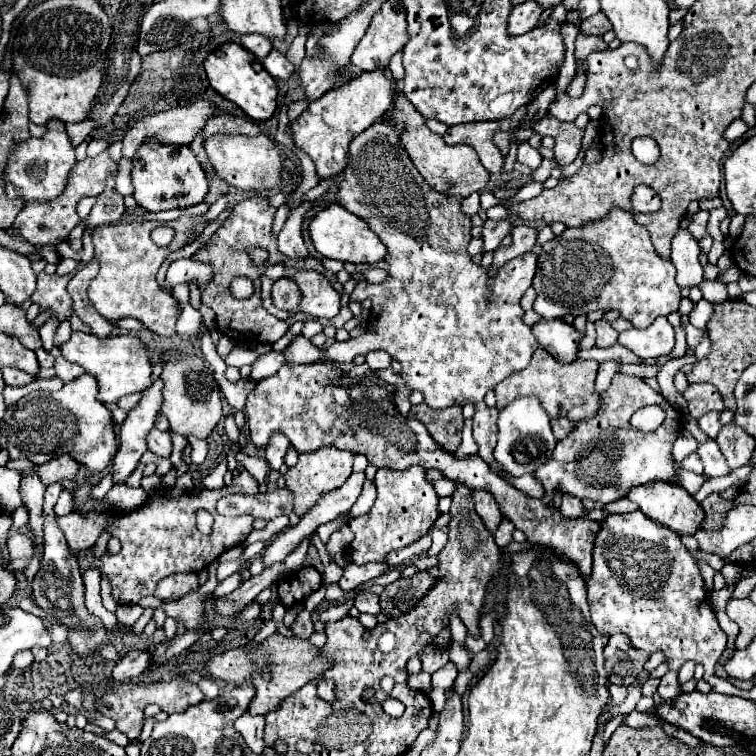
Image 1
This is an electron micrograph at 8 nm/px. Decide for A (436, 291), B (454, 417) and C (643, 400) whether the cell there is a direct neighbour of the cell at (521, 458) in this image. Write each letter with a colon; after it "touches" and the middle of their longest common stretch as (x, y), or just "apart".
A: touches (496, 442)
B: apart
C: touches (547, 460)

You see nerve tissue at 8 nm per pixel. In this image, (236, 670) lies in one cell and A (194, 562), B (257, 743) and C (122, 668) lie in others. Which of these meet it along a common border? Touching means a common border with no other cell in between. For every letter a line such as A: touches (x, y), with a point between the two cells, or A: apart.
A: apart
B: touches (254, 714)
C: apart

